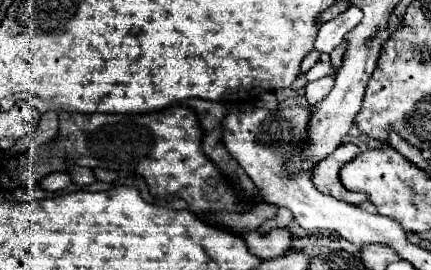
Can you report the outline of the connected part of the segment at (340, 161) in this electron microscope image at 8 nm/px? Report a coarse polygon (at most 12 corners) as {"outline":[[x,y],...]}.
{"outline":[[356,144],[338,146],[316,164],[314,186],[324,194],[366,202],[364,192],[342,188],[342,166],[360,154]]}

